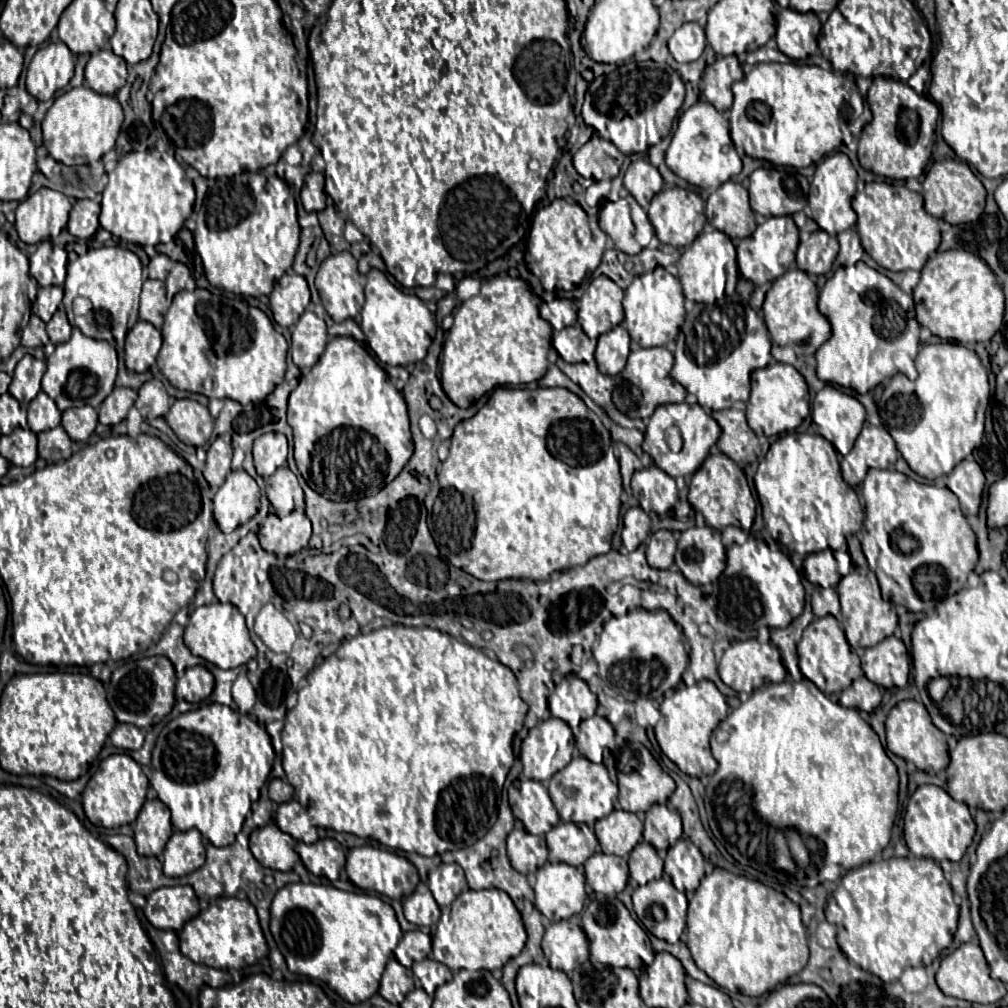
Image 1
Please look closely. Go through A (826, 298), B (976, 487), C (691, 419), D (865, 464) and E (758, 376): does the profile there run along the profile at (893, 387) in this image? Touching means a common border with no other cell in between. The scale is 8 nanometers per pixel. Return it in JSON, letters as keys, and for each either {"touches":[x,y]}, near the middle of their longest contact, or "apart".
{"A":{"touches":[904,374]},"B":{"touches":[950,472]},"C":"apart","D":{"touches":[891,436]},"E":"apart"}

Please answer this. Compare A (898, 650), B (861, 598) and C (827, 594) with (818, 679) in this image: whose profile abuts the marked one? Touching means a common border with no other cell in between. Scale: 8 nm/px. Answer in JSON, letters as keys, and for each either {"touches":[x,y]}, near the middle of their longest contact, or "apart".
{"A":{"touches":[861,664]},"B":{"touches":[847,640]},"C":{"touches":[830,615]}}

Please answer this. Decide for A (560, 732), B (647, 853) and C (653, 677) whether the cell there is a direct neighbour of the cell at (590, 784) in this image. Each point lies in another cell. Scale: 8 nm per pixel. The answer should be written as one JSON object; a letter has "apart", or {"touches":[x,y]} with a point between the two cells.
{"A":{"touches":[559,771]},"B":"apart","C":"apart"}

